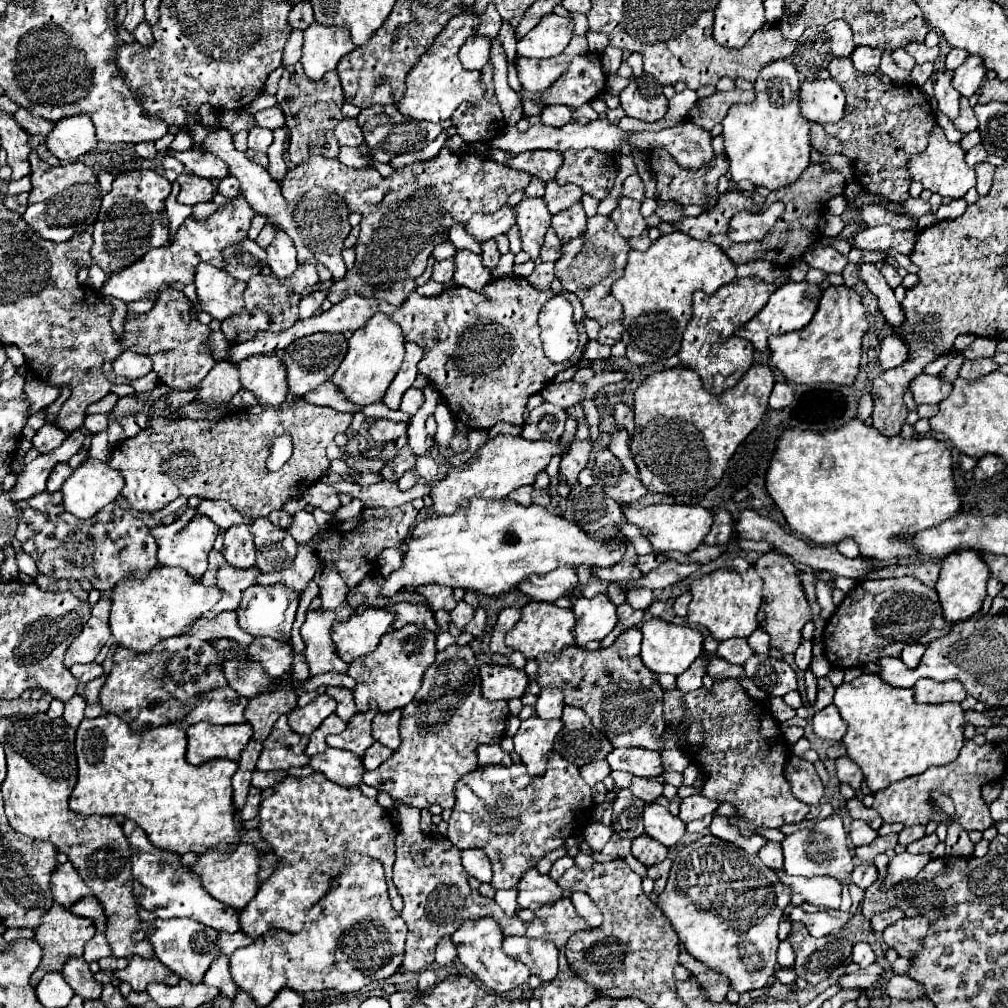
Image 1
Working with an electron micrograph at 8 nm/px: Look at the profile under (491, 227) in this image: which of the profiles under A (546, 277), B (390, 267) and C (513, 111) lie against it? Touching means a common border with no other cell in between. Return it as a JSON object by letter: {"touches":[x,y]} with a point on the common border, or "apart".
{"A":"apart","B":{"touches":[485,213]},"C":"apart"}

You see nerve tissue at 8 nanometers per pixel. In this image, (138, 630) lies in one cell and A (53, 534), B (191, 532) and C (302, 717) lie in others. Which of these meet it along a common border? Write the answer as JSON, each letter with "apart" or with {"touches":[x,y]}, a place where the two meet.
{"A":{"touches":[134,577]},"B":{"touches":[182,569]},"C":"apart"}

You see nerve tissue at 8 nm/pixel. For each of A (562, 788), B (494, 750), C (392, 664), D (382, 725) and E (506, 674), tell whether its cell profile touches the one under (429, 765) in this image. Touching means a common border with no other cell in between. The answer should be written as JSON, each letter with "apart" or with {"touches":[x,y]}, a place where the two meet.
{"A":{"touches":[457,783]},"B":{"touches":[481,745]},"C":{"touches":[421,681]},"D":{"touches":[399,732]},"E":{"touches":[482,692]}}

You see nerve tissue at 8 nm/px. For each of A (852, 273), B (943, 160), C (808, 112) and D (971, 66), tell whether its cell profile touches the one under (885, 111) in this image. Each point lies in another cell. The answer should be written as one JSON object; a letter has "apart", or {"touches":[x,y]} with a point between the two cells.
{"A":"apart","B":{"touches":[919,153]},"C":{"touches":[844,104]},"D":"apart"}

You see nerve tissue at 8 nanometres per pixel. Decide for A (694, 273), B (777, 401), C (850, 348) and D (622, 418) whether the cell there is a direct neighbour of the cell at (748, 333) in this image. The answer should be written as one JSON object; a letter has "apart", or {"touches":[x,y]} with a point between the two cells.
{"A":"apart","B":"apart","C":{"touches":[795,330]},"D":"apart"}

